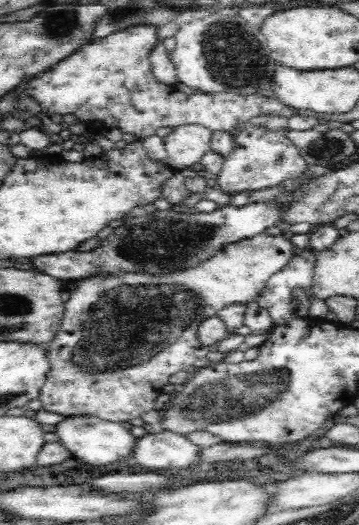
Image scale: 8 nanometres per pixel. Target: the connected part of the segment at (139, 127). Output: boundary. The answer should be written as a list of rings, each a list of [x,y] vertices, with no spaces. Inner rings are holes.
[[[133,25],[111,33],[72,53],[53,69],[26,83],[25,95],[39,103],[47,116],[75,115],[81,122],[101,121],[107,128],[117,128],[144,141],[159,127],[203,124],[217,131],[233,133],[252,117],[275,115],[289,118],[300,115],[297,110],[263,95],[235,93],[180,92],[176,85],[160,84],[153,75],[151,53],[159,41],[158,25]]]

